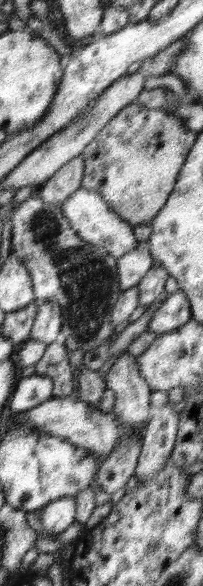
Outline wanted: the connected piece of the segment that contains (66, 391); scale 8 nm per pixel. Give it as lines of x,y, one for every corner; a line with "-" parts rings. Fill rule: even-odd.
58,339
50,343
44,355
34,364
35,373
49,377
53,381
53,397
62,398
74,395
73,368
69,352

